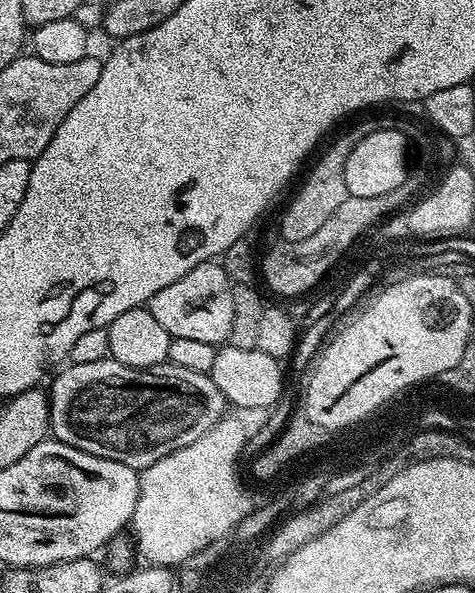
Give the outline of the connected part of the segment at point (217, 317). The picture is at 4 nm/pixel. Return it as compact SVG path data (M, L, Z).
M216 260L204 261L191 267L187 275L175 279L175 283L163 287L163 291L155 291L147 307L170 338L195 339L199 343L211 343L220 347L228 342L231 335L233 285L224 264Z

